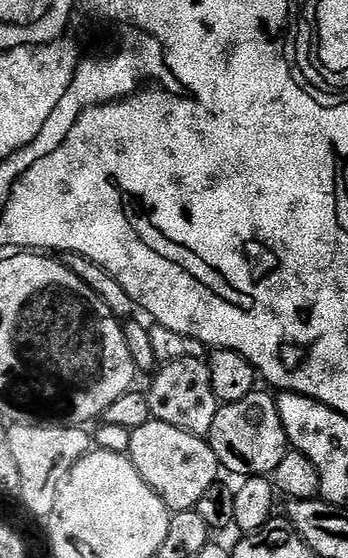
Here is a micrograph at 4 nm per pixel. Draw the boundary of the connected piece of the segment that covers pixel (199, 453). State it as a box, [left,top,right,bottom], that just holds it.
[126,418,221,512]

